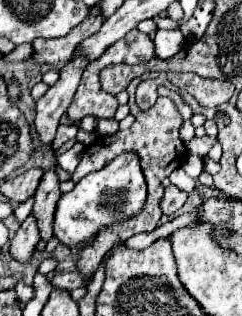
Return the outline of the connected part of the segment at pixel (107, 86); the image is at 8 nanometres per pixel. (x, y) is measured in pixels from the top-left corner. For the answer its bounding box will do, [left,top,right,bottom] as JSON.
[101,64,143,94]

